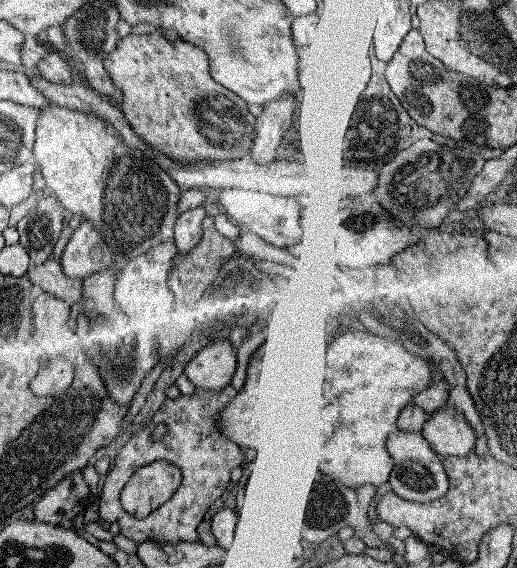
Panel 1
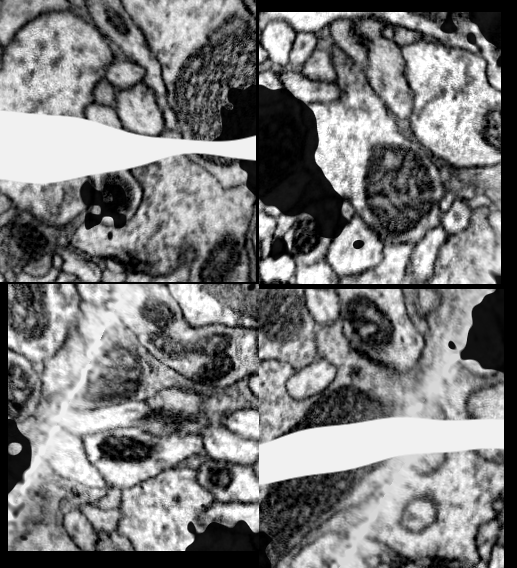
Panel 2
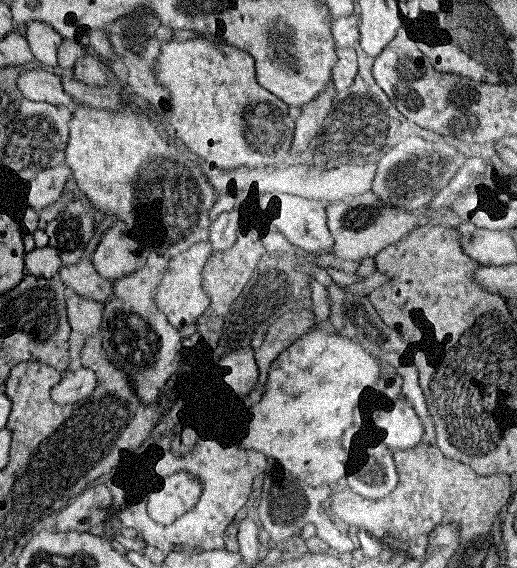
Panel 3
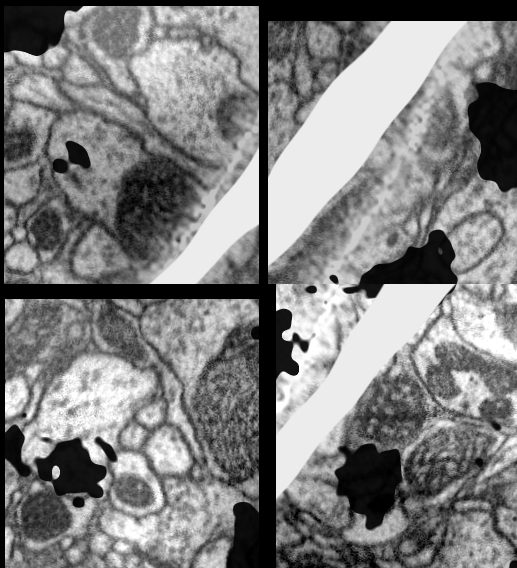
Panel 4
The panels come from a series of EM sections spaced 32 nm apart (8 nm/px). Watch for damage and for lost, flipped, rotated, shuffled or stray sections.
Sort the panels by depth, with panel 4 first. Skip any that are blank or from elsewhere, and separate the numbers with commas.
4, 1, 3, 2

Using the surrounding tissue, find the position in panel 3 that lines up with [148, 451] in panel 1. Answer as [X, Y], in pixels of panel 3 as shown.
[173, 459]

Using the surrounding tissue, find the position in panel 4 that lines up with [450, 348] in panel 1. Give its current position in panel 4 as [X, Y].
[168, 362]

